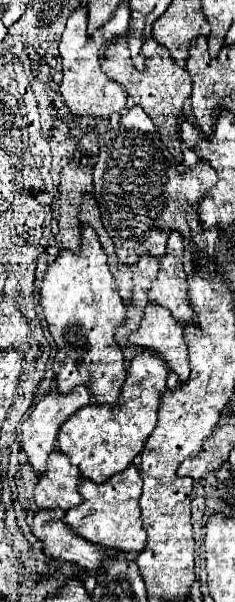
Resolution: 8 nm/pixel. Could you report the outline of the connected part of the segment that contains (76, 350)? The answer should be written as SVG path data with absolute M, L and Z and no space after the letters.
M83 227L81 247L77 253L61 251L61 255L47 267L45 279L41 283L41 305L43 305L45 321L57 345L57 355L53 363L53 369L57 373L57 391L71 393L75 387L85 385L97 405L117 405L127 371L123 365L121 347L115 343L115 329L123 325L123 321L127 319L127 311L117 293L115 279L107 271L105 251L101 249L97 235L89 233L89 227Z

